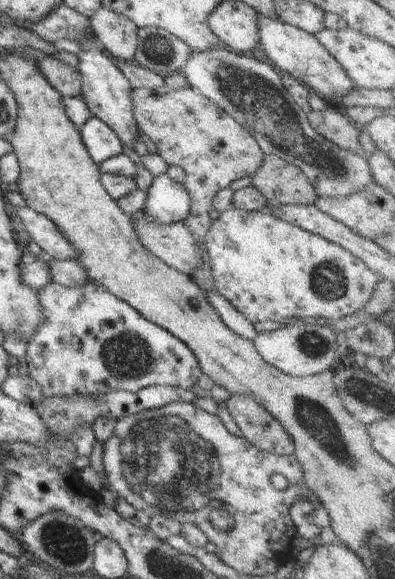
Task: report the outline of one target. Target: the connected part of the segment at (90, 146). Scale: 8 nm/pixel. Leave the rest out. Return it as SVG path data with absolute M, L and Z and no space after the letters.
M91 116L79 129L80 137L96 165L122 154L124 145L120 138L101 119Z

